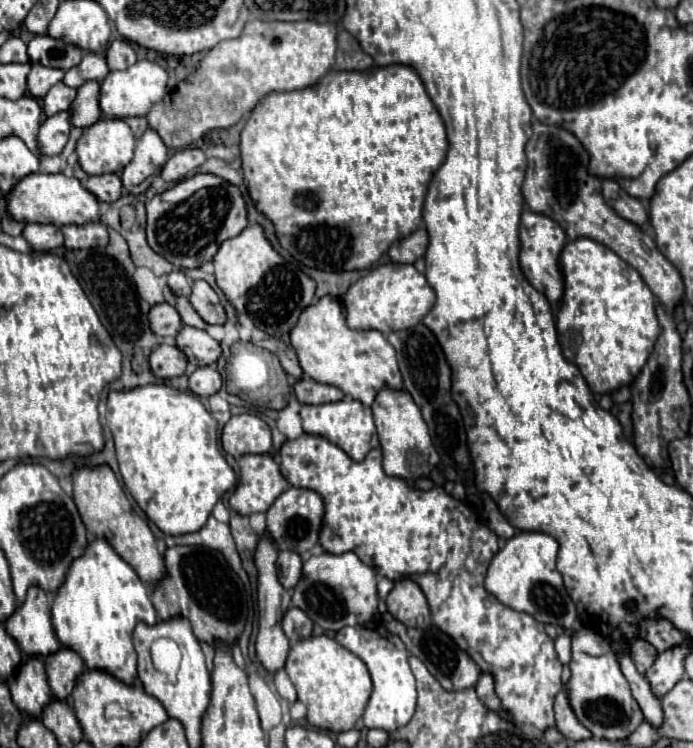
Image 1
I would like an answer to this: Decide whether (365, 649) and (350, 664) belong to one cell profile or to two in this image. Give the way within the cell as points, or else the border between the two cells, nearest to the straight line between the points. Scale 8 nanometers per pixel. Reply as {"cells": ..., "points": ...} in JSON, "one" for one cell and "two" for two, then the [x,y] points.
{"cells":"two","points":[[333,635],[342,647],[345,647],[350,653],[364,661],[371,675],[373,691],[364,709],[360,723]]}

